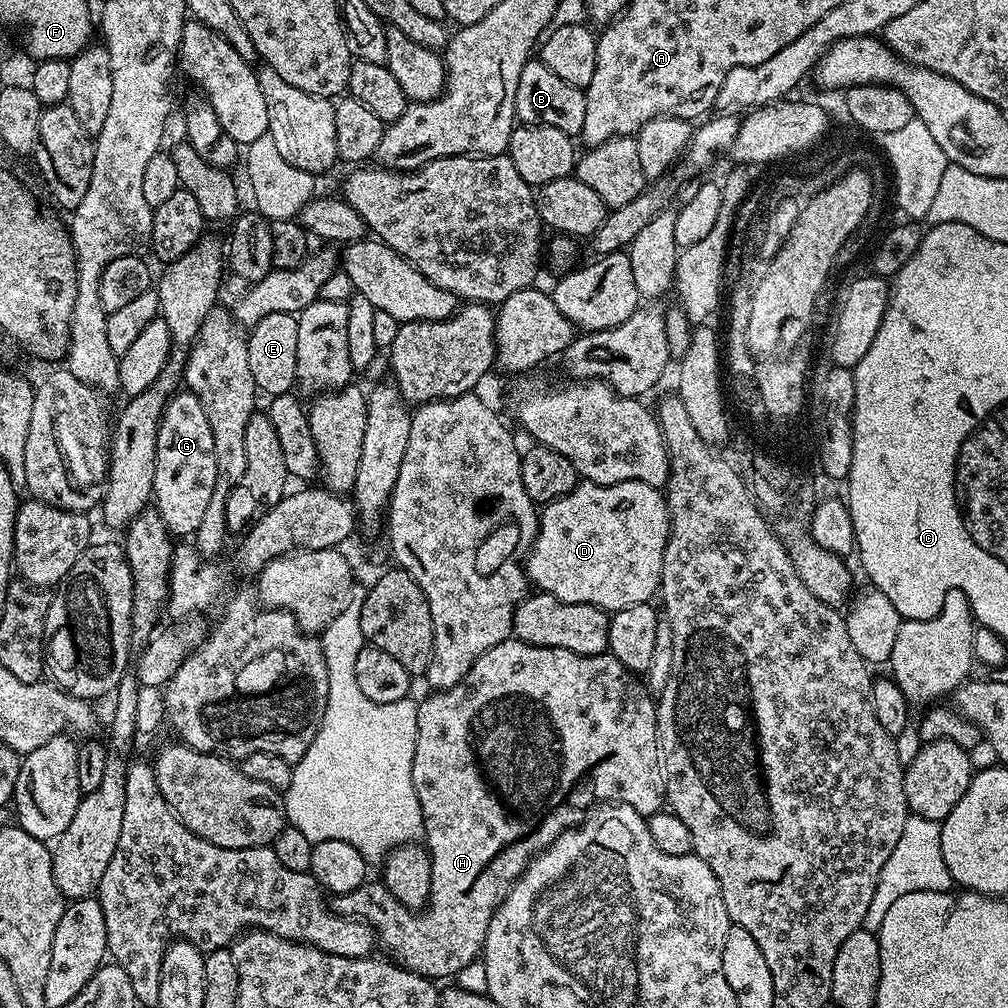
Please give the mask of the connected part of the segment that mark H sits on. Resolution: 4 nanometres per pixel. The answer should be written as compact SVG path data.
M515 638L498 642L498 646L490 646L490 650L486 650L486 654L482 654L482 658L478 658L478 662L470 666L462 682L458 682L452 688L433 691L428 694L432 696L419 701L416 709L418 734L414 746L412 781L424 815L422 836L426 841L428 855L432 858L432 881L427 904L419 910L407 908L402 906L402 902L398 902L398 898L394 898L394 894L390 894L390 890L383 882L376 884L365 882L362 886L358 886L358 890L350 890L341 896L332 896L330 900L332 911L340 916L348 916L352 920L369 924L376 933L379 947L385 948L389 952L387 955L395 963L414 974L427 976L433 982L441 982L440 980L446 979L447 976L448 979L454 978L462 970L466 970L470 962L481 959L486 934L490 930L490 920L494 918L500 903L508 896L512 883L528 869L528 864L537 852L549 848L561 834L577 827L593 805L604 801L631 804L646 818L665 807L664 769L660 767L660 740L656 737L657 701L647 687L640 685L639 688L636 680L638 680L637 673L622 666L622 662L618 662L618 658L610 654L583 656L574 654L574 650L530 646Z

